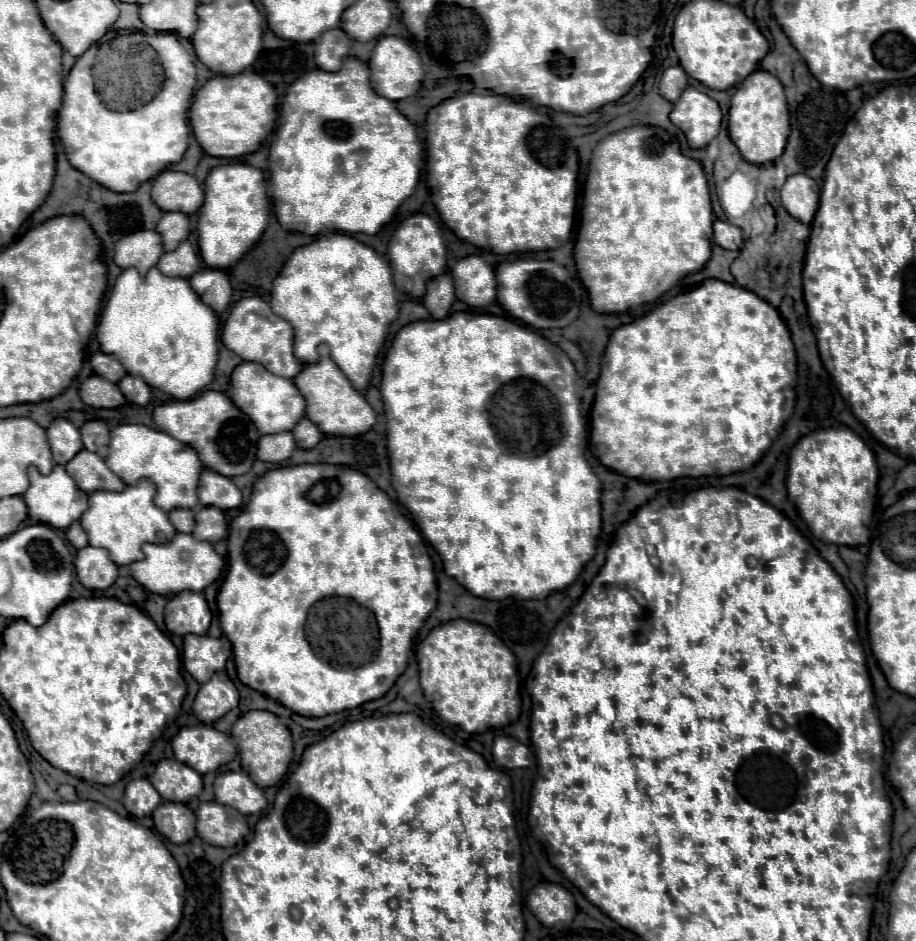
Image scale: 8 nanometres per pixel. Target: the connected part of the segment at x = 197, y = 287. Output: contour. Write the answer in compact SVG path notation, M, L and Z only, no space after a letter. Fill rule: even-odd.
M202 269L188 279L192 289L210 305L216 313L222 313L230 305L232 285L222 269Z

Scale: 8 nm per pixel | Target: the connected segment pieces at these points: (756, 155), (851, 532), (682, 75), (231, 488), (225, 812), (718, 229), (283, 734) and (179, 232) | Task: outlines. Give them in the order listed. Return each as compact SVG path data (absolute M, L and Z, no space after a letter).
M756 69L738 85L736 93L730 99L728 133L748 163L762 165L782 155L790 133L790 113L784 87L778 77L764 69Z
M830 427L818 429L814 433L804 435L790 451L790 465L788 465L788 499L796 505L802 519L810 527L810 531L824 543L848 545L858 547L866 545L870 531L868 525L872 521L870 513L874 513L874 497L876 497L876 483L878 483L878 465L874 459L872 449L856 435L850 427Z
M676 65L676 67L668 67L664 71L658 87L660 87L660 95L664 99L668 99L670 103L676 103L678 97L682 95L682 91L686 89L686 85L688 85L688 75L680 65Z
M204 469L198 485L198 499L200 499L200 505L212 505L226 511L242 503L242 493L232 483L232 479L222 477L212 469Z
M216 801L200 803L196 811L196 833L210 845L234 847L248 833L246 817Z
M718 219L714 223L714 243L724 249L740 249L744 243L744 237L736 225Z
M270 711L244 713L232 727L232 739L240 751L242 771L248 773L248 777L258 787L276 785L288 771L288 765L292 761L292 737L288 727L274 713Z
M164 213L158 221L156 231L162 237L164 249L174 251L178 243L188 237L188 217L184 213Z

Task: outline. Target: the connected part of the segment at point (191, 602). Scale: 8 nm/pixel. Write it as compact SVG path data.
M205 589L202 592L183 591L170 597L168 605L166 605L166 629L174 635L188 635L188 633L196 633L196 635L204 635L208 631L213 616L205 598Z

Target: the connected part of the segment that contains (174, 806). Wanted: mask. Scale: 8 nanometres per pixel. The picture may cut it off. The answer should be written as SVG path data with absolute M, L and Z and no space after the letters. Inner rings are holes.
M164 801L154 809L152 813L156 829L168 837L172 843L184 843L190 841L194 833L194 813L188 805L184 803L174 803L174 801Z

